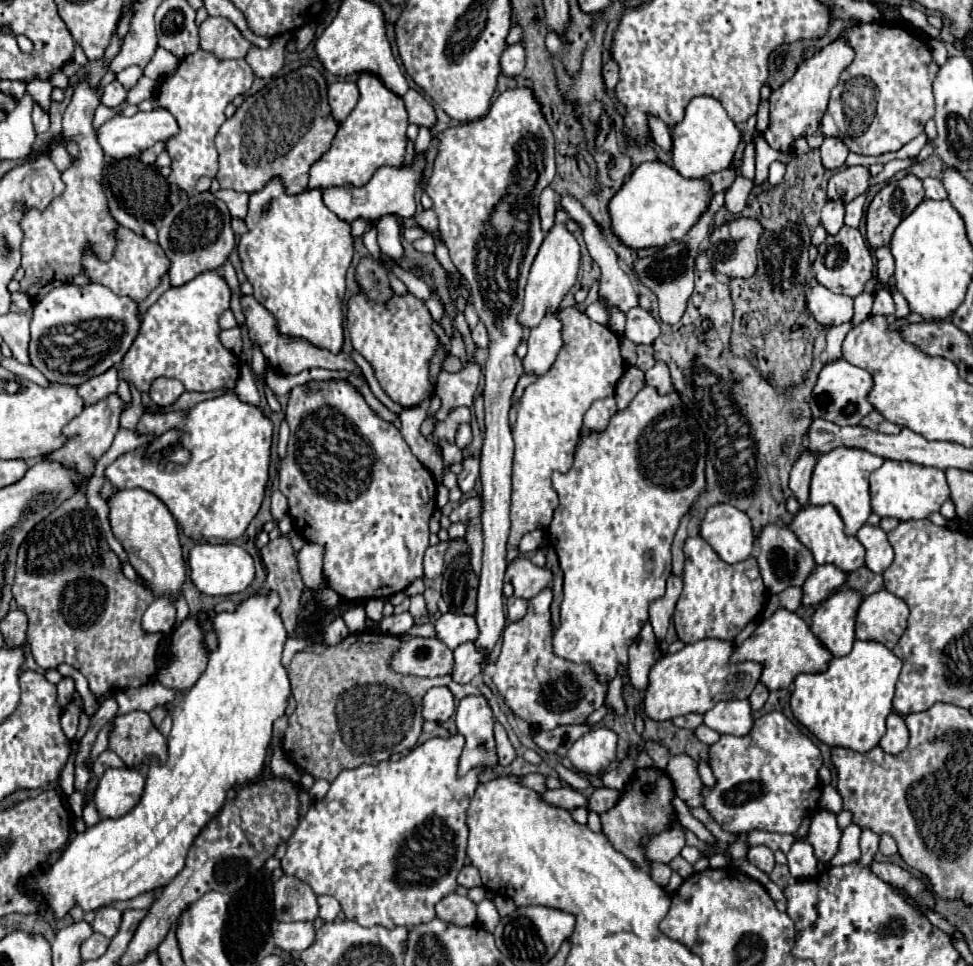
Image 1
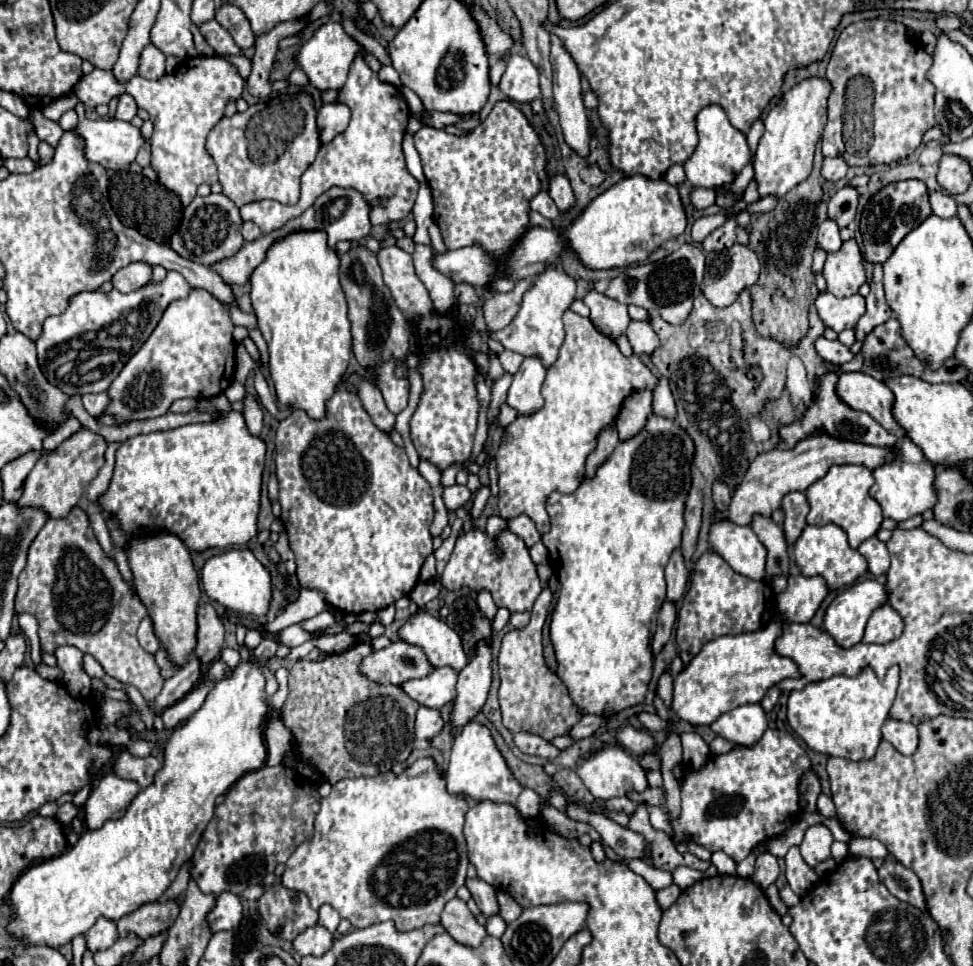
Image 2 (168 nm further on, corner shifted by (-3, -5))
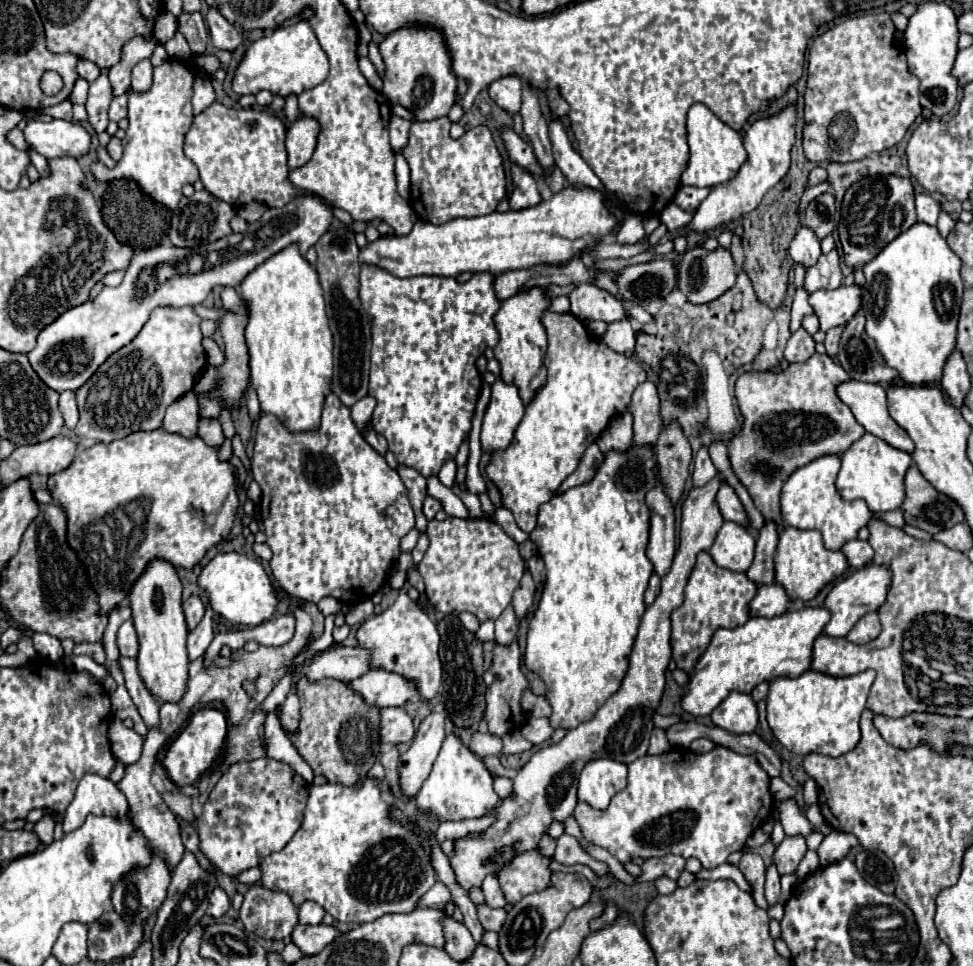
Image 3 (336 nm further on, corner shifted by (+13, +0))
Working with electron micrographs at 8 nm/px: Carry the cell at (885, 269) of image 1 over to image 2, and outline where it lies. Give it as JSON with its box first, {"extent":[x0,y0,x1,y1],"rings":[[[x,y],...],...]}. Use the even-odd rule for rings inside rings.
{"extent":[856,264,892,340],"rings":[[[882,264],[874,266],[874,278],[870,282],[870,288],[872,292],[866,298],[866,314],[856,324],[856,340],[862,340],[872,328],[892,318],[892,308],[886,300],[884,284],[882,284]]]}

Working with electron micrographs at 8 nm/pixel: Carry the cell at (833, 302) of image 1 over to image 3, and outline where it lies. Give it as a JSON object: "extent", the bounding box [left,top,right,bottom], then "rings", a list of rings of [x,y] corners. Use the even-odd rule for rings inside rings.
{"extent":[810,285,862,331],"rings":[[[842,285],[834,291],[816,291],[810,295],[810,305],[820,319],[822,331],[848,323],[860,311],[860,303],[862,289],[858,285]]]}

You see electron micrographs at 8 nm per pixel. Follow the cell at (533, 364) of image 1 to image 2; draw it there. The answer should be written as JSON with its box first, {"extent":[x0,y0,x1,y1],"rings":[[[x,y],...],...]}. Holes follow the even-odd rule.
{"extent":[506,356,546,414],"rings":[[[538,356],[524,358],[520,370],[514,374],[506,402],[516,408],[518,414],[532,414],[542,408],[544,400],[540,396],[540,386],[544,382],[544,376],[546,368]]]}

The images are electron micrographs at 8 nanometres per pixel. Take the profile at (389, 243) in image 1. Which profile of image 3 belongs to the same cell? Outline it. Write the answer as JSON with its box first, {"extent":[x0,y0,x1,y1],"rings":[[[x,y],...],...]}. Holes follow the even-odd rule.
{"extent":[360,265,500,477],"rings":[[[372,265],[362,267],[362,273],[360,273],[360,303],[362,303],[362,307],[364,307],[364,311],[370,319],[370,329],[372,329],[370,383],[368,383],[368,395],[372,395],[376,399],[376,409],[372,413],[372,429],[386,437],[386,441],[390,445],[390,451],[394,453],[394,457],[400,465],[412,467],[412,469],[420,471],[424,477],[436,475],[448,459],[454,459],[456,453],[458,453],[458,447],[464,441],[464,437],[470,435],[474,407],[476,407],[476,399],[480,395],[480,385],[482,385],[480,373],[478,373],[474,363],[480,355],[484,355],[486,347],[494,347],[498,343],[496,327],[492,323],[492,317],[500,309],[500,301],[498,301],[496,291],[494,291],[494,279],[496,279],[496,275],[492,275],[492,273],[474,273],[472,279],[468,279],[466,283],[458,283],[452,277],[408,277],[408,279],[400,279],[400,277],[390,275],[388,271],[384,271],[380,267],[372,267]]]}

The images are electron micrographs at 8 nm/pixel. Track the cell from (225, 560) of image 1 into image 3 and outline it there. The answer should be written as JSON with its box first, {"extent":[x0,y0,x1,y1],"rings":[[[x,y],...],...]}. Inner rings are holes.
{"extent":[198,553,278,627],"rings":[[[218,553],[200,573],[198,579],[200,587],[208,593],[208,599],[214,607],[214,611],[234,623],[244,627],[256,627],[264,621],[268,621],[276,609],[278,609],[278,595],[276,589],[262,569],[262,565],[254,559],[248,559],[240,553]]]}

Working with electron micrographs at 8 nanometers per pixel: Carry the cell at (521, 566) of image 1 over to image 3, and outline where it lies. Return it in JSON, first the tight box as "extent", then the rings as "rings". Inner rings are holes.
{"extent":[418,517,526,623],"rings":[[[490,517],[432,519],[426,535],[430,545],[424,559],[418,563],[418,573],[424,579],[430,607],[446,615],[452,611],[468,611],[476,615],[480,623],[496,619],[510,605],[512,593],[526,569],[524,559],[518,553],[518,543]]]}

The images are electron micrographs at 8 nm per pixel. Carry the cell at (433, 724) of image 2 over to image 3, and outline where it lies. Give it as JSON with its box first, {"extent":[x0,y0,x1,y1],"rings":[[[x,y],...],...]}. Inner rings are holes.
{"extent":[380,707,414,743],"rings":[[[400,707],[380,711],[380,743],[408,743],[414,739],[412,719]]]}

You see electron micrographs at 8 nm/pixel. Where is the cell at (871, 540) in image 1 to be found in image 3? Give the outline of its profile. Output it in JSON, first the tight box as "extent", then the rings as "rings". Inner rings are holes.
{"extent":[842,539,874,569],"rings":[[[860,539],[848,541],[842,547],[842,553],[846,555],[846,559],[848,559],[848,563],[850,563],[852,569],[860,569],[860,567],[868,565],[872,561],[872,557],[874,557],[874,551],[868,545],[868,541],[860,541]]]}

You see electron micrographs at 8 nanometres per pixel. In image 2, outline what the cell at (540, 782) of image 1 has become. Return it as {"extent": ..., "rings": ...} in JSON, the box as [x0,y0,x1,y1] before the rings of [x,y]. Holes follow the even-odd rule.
{"extent":[446,720,524,804],"rings":[[[476,720],[466,722],[464,728],[454,738],[450,762],[446,768],[446,784],[448,784],[448,792],[452,794],[464,794],[466,798],[470,796],[474,800],[492,800],[492,802],[510,802],[510,804],[514,804],[520,792],[524,790],[524,786],[514,778],[514,774],[506,766],[506,760],[502,758],[490,734],[490,728]]]}

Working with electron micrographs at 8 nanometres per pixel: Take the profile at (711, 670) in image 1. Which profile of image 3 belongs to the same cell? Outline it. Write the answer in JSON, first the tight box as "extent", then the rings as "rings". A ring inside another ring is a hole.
{"extent":[682,607,830,717],"rings":[[[800,607],[788,609],[772,619],[752,617],[740,627],[716,631],[708,651],[700,657],[694,673],[690,675],[688,693],[682,699],[684,711],[696,717],[710,715],[730,691],[750,693],[762,681],[776,677],[800,677],[810,669],[814,641],[824,633],[830,617],[830,611],[824,607]]]}

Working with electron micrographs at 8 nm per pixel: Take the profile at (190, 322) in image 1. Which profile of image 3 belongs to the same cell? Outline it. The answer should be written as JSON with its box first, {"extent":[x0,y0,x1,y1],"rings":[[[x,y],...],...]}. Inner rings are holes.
{"extent":[74,307,206,443],"rings":[[[158,307],[152,311],[150,321],[136,339],[112,353],[76,391],[80,421],[74,433],[78,437],[110,443],[134,431],[160,429],[168,405],[192,391],[196,371],[206,367],[200,321],[192,307]],[[148,359],[156,369],[148,369]]]}

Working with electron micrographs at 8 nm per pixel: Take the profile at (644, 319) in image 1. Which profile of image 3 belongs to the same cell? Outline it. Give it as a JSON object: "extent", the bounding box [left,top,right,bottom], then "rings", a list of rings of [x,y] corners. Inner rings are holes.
{"extent":[600,321,636,355],"rings":[[[616,321],[616,323],[608,325],[608,329],[600,337],[600,341],[616,353],[632,355],[634,345],[636,345],[636,333],[634,333],[634,329],[630,327],[628,321]]]}

